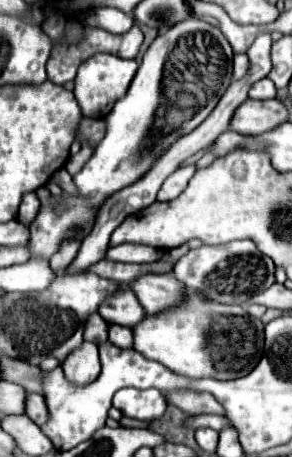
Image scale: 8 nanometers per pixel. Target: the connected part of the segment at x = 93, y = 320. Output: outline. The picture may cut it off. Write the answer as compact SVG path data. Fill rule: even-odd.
M90 315L90 321L86 321L86 331L84 331L84 341L94 341L94 343L102 343L108 339L108 323L98 315Z

